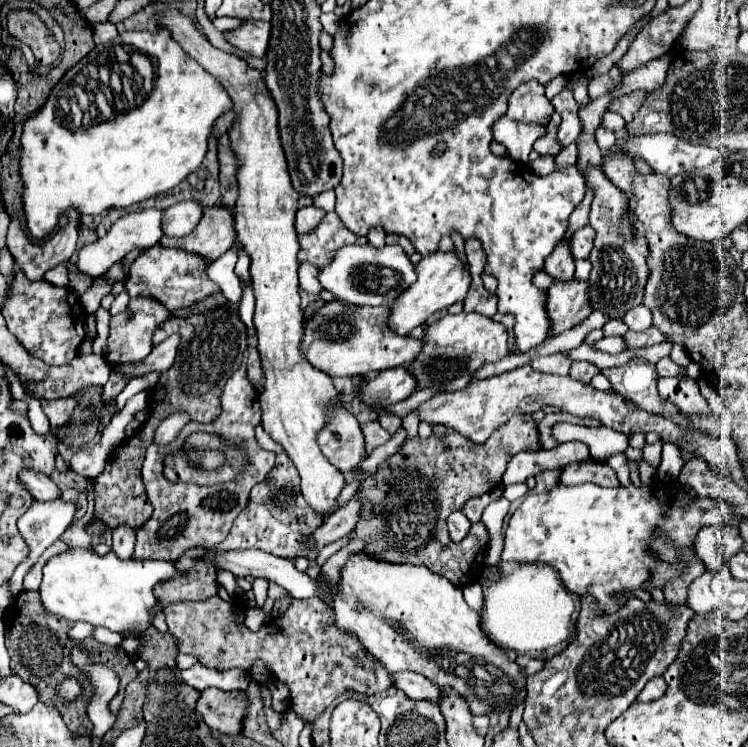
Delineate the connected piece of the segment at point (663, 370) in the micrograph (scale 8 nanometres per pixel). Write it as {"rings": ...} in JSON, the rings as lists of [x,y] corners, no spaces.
{"rings":[[[663,357],[657,361],[657,371],[659,371],[659,377],[677,377],[677,375],[685,373],[685,367],[677,365],[669,357]]]}

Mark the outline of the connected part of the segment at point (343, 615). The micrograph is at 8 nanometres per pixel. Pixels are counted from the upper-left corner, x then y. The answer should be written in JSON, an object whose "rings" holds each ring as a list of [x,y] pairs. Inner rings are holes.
{"rings":[[[365,553],[351,555],[341,569],[339,593],[335,595],[335,615],[337,627],[353,631],[363,647],[391,673],[415,671],[431,679],[441,689],[451,687],[457,695],[463,695],[463,699],[469,701],[469,711],[473,715],[489,715],[493,711],[511,713],[527,699],[527,675],[505,655],[505,649],[487,639],[481,629],[481,615],[465,603],[461,587],[455,587],[445,577],[427,571],[427,567],[393,565],[371,559]]]}

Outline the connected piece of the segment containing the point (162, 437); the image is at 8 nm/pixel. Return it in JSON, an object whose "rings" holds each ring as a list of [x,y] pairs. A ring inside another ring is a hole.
{"rings":[[[173,413],[167,419],[161,421],[161,425],[155,431],[155,443],[159,445],[169,445],[171,441],[175,441],[181,433],[181,429],[189,423],[189,415],[187,413]]]}

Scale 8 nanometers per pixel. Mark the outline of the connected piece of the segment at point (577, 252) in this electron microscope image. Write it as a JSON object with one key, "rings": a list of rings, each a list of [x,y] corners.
{"rings":[[[585,225],[579,231],[573,233],[573,241],[571,241],[571,253],[575,259],[587,259],[593,247],[593,239],[595,239],[595,231],[593,227]]]}

